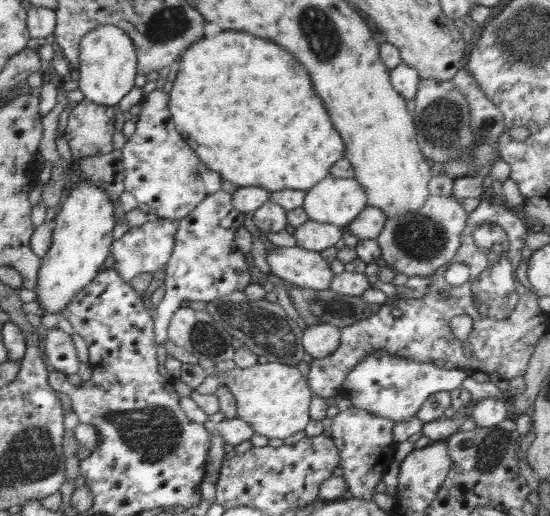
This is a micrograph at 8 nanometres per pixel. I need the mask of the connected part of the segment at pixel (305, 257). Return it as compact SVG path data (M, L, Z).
M297 245L293 248L276 247L268 250L266 261L271 274L287 280L297 287L312 290L330 289L334 273L330 263L319 252L308 251Z

